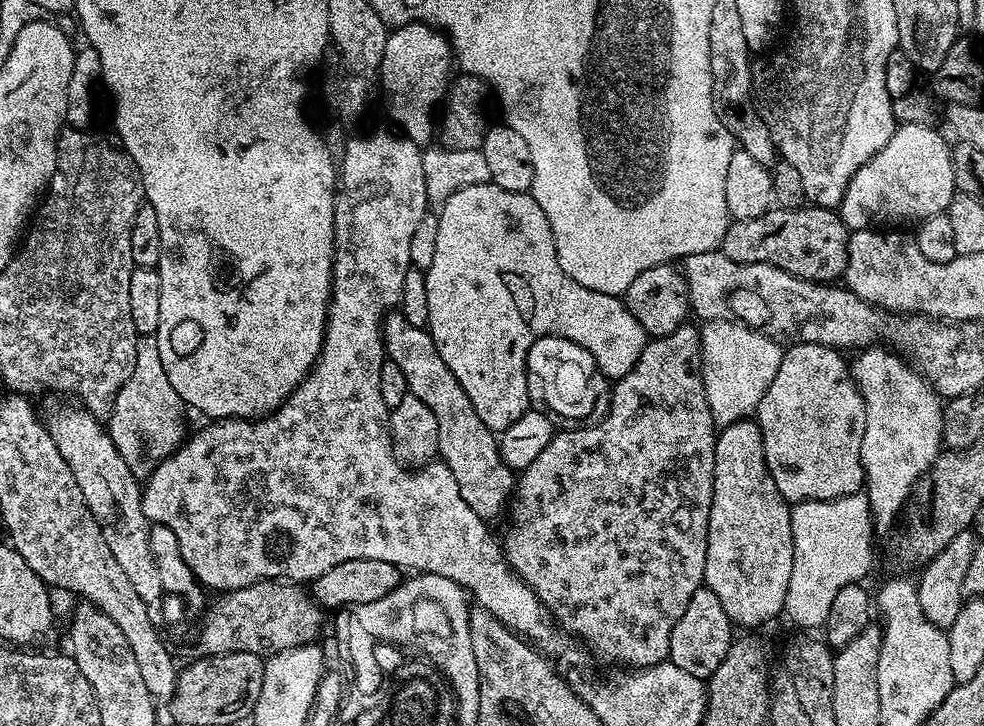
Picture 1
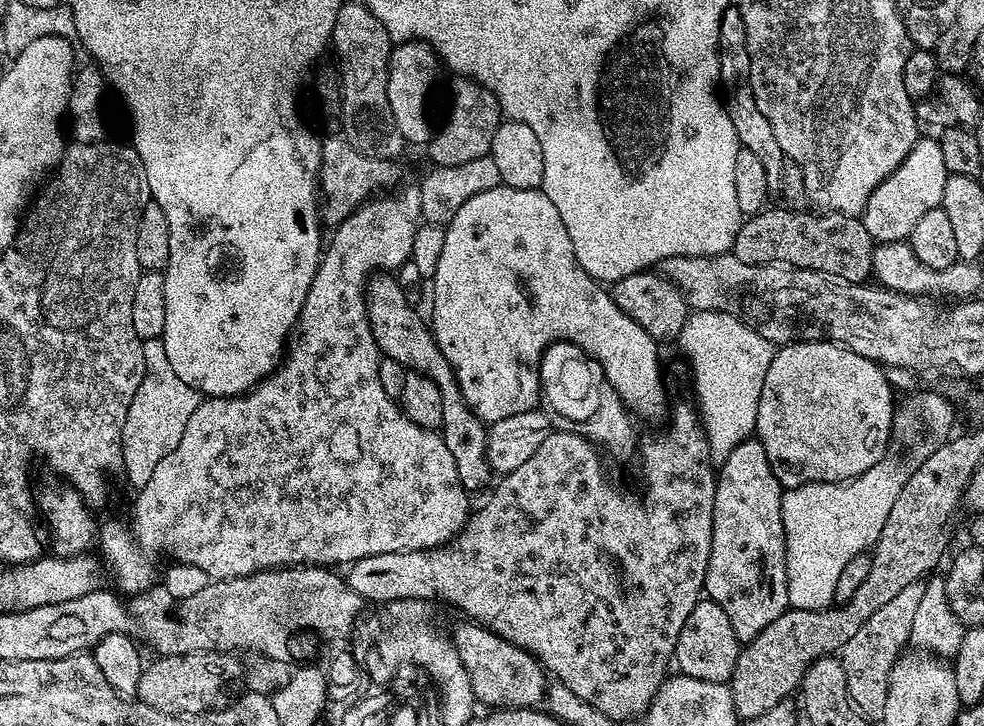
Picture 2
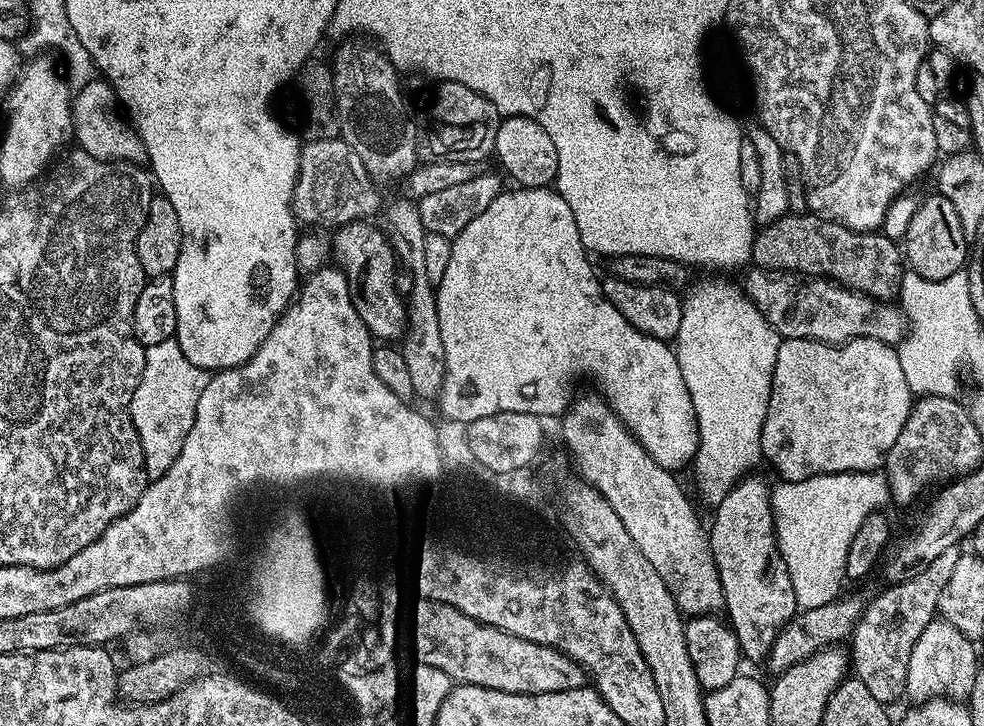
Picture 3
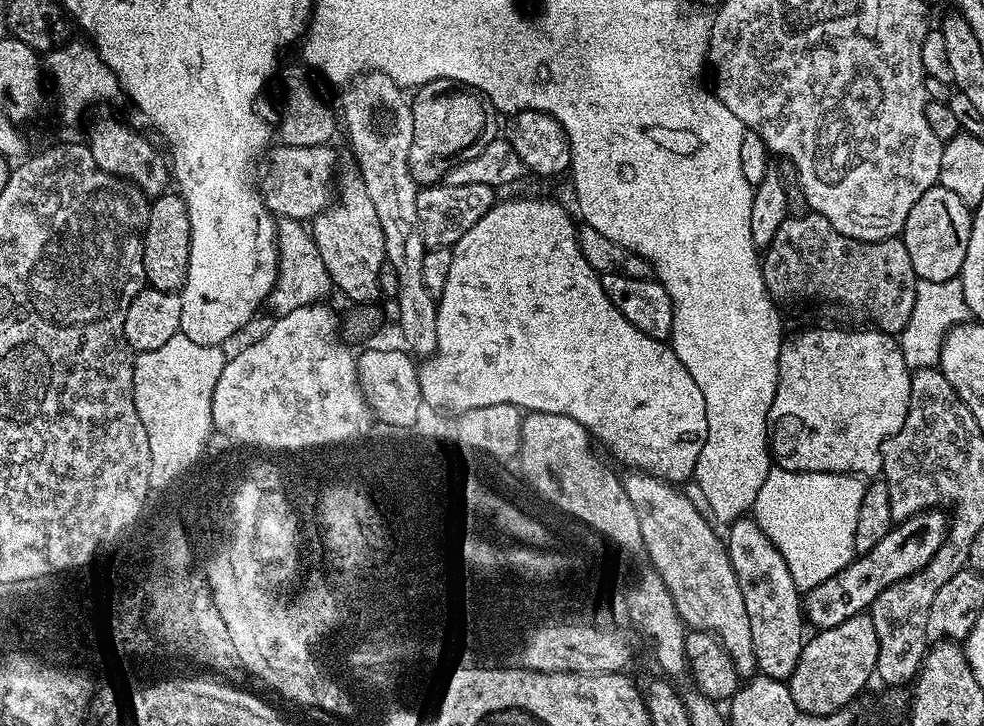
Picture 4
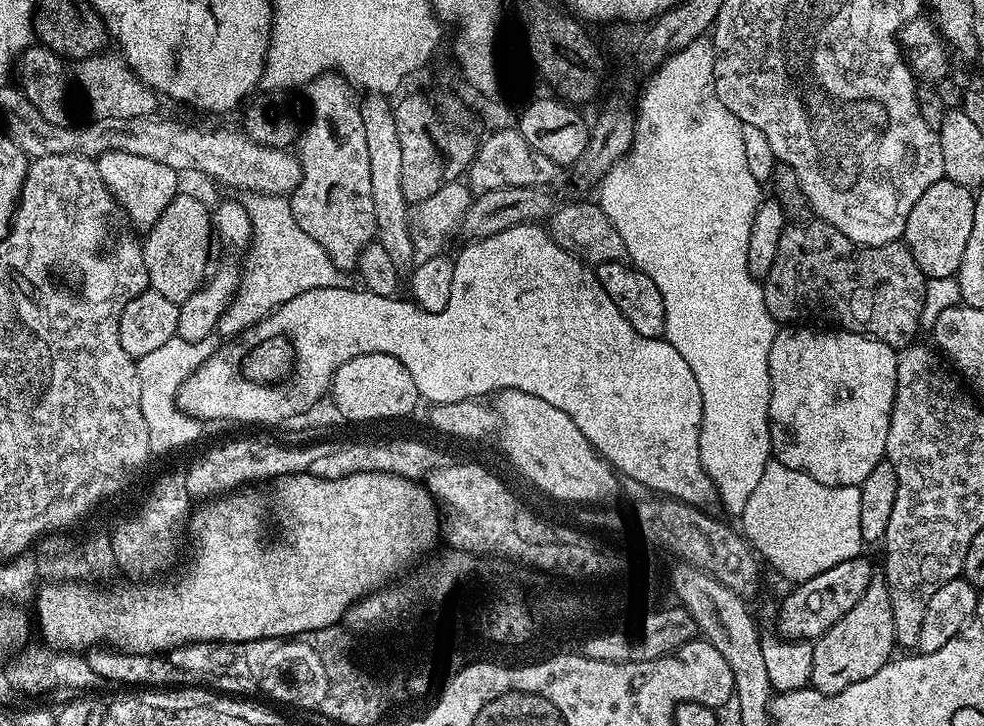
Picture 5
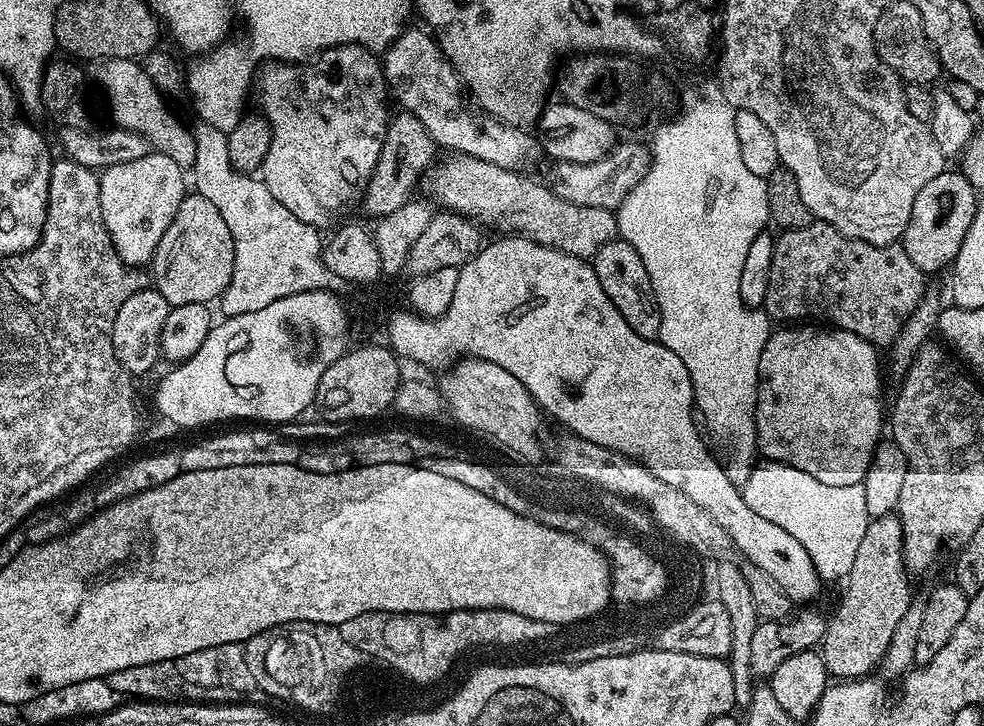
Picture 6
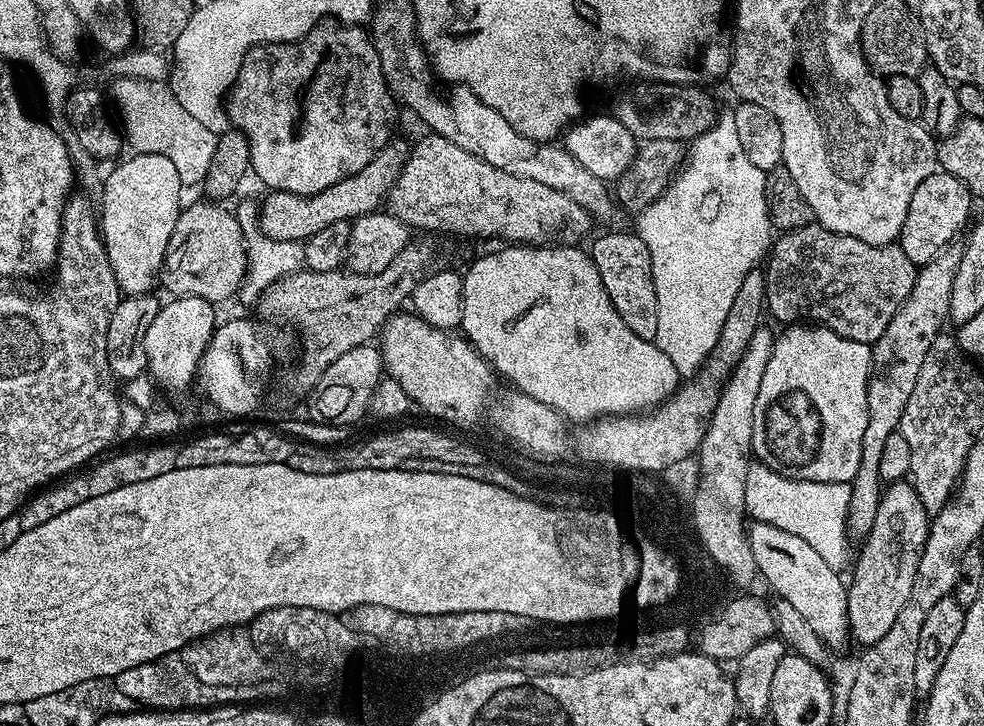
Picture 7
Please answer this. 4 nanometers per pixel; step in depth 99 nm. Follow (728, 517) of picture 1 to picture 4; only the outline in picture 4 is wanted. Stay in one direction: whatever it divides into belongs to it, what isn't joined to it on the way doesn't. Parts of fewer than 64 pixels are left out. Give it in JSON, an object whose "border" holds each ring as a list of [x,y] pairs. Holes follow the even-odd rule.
{"border":[[[741,518],[727,525],[726,551],[728,561],[738,580],[738,590],[742,592],[742,602],[746,604],[746,614],[750,620],[750,638],[754,640],[754,654],[759,675],[769,676],[775,680],[787,681],[794,674],[794,666],[798,666],[798,658],[804,649],[806,639],[806,621],[802,615],[802,592],[797,588],[794,578],[790,578],[790,566],[786,566],[786,558],[778,554],[778,550],[762,534],[755,520]]]}

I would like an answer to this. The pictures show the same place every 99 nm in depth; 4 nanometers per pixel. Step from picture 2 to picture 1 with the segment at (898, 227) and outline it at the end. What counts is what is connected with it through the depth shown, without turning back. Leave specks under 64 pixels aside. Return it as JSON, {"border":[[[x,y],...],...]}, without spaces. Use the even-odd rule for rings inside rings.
{"border":[[[900,124],[894,135],[890,138],[890,142],[888,142],[886,146],[884,146],[882,150],[870,160],[870,162],[866,162],[862,166],[862,170],[858,170],[858,174],[854,174],[850,178],[850,186],[838,209],[842,222],[849,230],[871,228],[873,226],[900,226],[903,225],[900,224],[903,220],[919,222],[926,218],[930,218],[939,212],[947,212],[950,202],[958,194],[958,189],[956,187],[956,178],[954,176],[954,162],[952,161],[953,145],[951,143],[948,144],[949,137],[947,135],[944,137],[940,131],[941,129],[939,127],[927,128],[926,126],[914,126],[913,124]]]}

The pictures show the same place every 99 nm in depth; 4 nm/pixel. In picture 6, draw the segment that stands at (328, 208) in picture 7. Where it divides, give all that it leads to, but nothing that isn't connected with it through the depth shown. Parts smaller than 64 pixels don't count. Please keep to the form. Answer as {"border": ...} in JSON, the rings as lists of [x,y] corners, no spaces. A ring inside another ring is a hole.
{"border":[[[400,110],[397,113],[397,116],[395,113],[391,117],[388,133],[382,146],[382,154],[374,166],[372,177],[368,180],[367,189],[362,196],[364,212],[373,218],[394,214],[394,210],[398,210],[403,204],[413,199],[415,192],[412,191],[419,184],[421,187],[426,173],[437,159],[438,145],[432,140],[426,126],[418,122],[418,118],[411,116],[409,112]]]}

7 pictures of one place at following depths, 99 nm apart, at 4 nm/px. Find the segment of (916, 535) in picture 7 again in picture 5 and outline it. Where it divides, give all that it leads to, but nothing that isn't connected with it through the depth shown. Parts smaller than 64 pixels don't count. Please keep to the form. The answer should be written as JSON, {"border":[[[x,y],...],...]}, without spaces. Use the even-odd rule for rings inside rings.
{"border":[[[876,578],[866,594],[862,594],[858,606],[854,606],[846,618],[838,618],[838,622],[834,622],[834,626],[830,626],[830,630],[812,644],[814,666],[811,687],[818,689],[823,696],[838,694],[846,690],[846,686],[854,686],[854,682],[862,682],[862,678],[878,674],[878,670],[893,659],[892,648],[896,647],[894,610],[890,610],[888,585],[883,579]]]}

